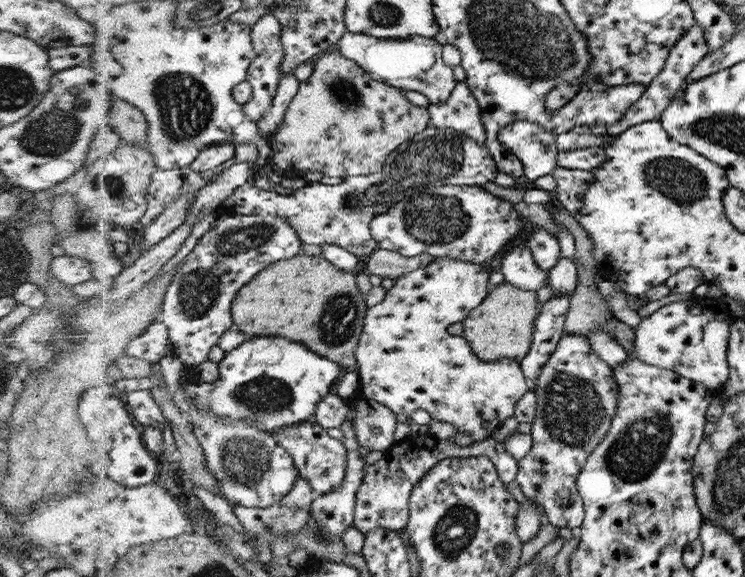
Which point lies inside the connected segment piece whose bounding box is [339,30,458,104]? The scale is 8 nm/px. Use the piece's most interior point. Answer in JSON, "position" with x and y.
{"position":[416,63]}

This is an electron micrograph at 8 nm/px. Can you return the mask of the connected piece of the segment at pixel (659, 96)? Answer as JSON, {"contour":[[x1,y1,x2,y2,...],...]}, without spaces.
{"contour":[[694,22,694,27,689,28,689,30,682,35,682,39,678,40,678,43,674,45,674,49,670,51,669,59,665,64,665,70,647,86,645,94,642,94,641,99,635,102,635,106,631,106,630,109,620,117,618,123,607,127,608,134,615,138,628,128,659,118,662,112,664,112,672,102,678,89,683,87,684,79,688,78,688,75,694,70,694,67,706,57,706,54,708,54,708,43,706,43,706,39,704,39,702,27,698,25,698,22]]}

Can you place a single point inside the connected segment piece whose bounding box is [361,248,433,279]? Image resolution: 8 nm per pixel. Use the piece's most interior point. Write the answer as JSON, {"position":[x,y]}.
{"position":[384,263]}

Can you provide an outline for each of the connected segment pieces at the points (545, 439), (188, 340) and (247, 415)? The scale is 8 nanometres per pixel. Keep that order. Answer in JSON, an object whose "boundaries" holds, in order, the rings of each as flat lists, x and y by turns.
{"boundaries":[[[581,334,562,335,558,348,550,355,548,362,540,368,533,392,536,396,536,414,526,430,531,434,533,445,530,452,518,462,517,482,528,499,546,509,548,521,560,528,573,529,584,521,582,498,576,490,576,478,586,465,586,460,604,440,612,419,619,407,619,384,615,381,613,368,606,364,590,348,589,337]],[[226,215,219,217,212,229,207,232,207,234,203,236,201,242,197,244,197,247,194,249,194,253,192,253,190,257,186,258,186,260,184,260,184,262,182,262,180,265,178,274,176,274,173,278,173,283,168,289,167,297,165,303,163,304,162,320,169,326,171,330,170,338,172,344,174,344,175,348,179,349,178,355,177,353,174,353,174,356,178,356,185,366,190,365,191,367,199,367,201,364,208,362,210,360,212,346,216,346,221,343,222,337,225,335,226,331,236,328,235,318,233,315,233,302,237,299,238,293,242,290,242,288,256,279,257,276,260,275,261,272,270,265,284,260,292,260,296,258,296,256,302,255,302,246,304,246,304,243,305,242,302,240,300,233,294,228,294,225,286,217,280,215]],[[281,336,250,338,240,348,227,353,220,363,218,382,199,381,189,386,193,403,199,409,214,411,229,419,248,419,274,435,281,428,314,419,318,404,330,395,332,386,342,376,342,365,338,361]]]}

